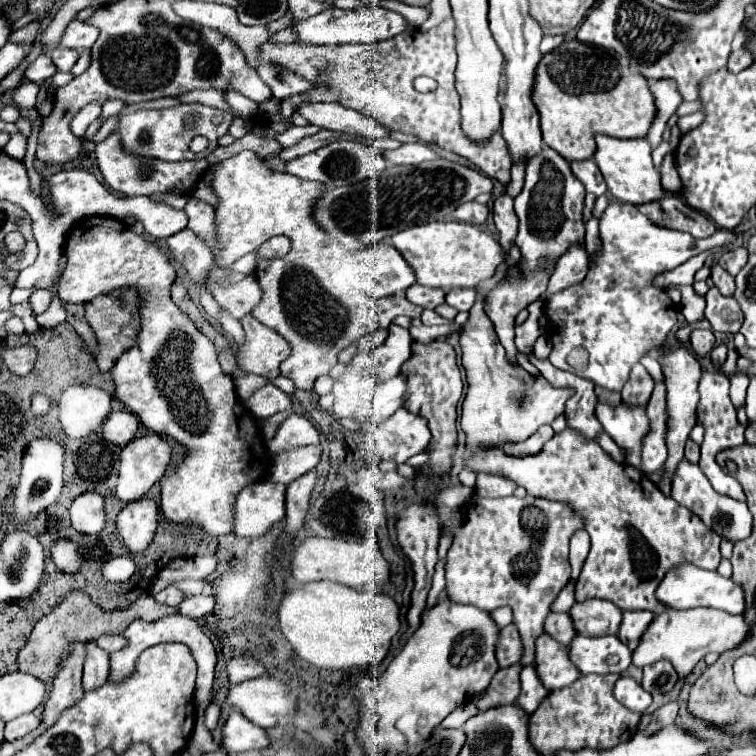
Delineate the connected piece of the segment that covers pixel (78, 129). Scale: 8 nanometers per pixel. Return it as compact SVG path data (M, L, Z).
M90 103L84 109L80 109L80 113L72 119L72 133L76 137L84 137L84 131L100 117L100 105L98 103Z

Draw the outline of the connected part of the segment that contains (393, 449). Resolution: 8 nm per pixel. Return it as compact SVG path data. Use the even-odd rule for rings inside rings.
M398 409L392 417L382 421L370 437L370 449L380 459L392 459L398 465L406 463L410 457L422 453L432 435L428 421L406 409Z

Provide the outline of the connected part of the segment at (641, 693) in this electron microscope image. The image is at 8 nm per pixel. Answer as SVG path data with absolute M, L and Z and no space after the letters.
M620 677L620 681L616 681L614 695L624 707L634 713L644 713L652 703L652 695L644 691L640 683L636 683L632 677Z

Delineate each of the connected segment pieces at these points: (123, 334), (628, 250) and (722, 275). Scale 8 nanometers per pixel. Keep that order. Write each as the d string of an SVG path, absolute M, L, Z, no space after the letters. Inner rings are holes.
M130 289L124 291L114 291L110 295L102 295L86 303L86 321L92 327L96 341L98 341L98 351L94 355L98 371L106 373L114 367L116 359L124 353L124 349L134 345L136 339L136 329L138 329L138 315L136 315L136 293Z
M610 203L600 217L600 239L602 239L602 253L590 259L590 271L586 279L564 291L548 295L546 299L546 313L550 317L548 331L550 331L550 341L554 345L550 353L550 363L562 371L570 371L574 375L590 379L594 385L600 385L608 391L622 391L632 365L638 363L638 359L644 353L652 349L660 349L668 331L676 325L674 303L670 301L664 289L656 289L652 285L652 279L666 269L674 269L682 265L684 261L688 261L690 257L702 251L714 247L732 247L736 235L732 231L716 231L716 235L708 239L694 239L688 233L670 231L652 225L652 221L648 221L632 203Z
M714 265L710 277L712 277L714 285L720 289L720 293L722 293L724 297L734 297L736 285L734 285L734 277L728 275L728 271L724 271L720 265Z

